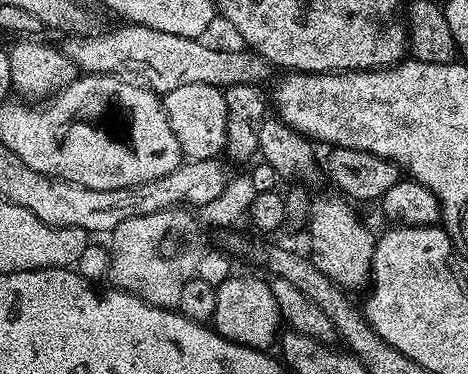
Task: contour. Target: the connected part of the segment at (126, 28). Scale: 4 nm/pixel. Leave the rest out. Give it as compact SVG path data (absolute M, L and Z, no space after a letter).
M119 24L116 30L105 30L82 36L67 36L62 39L61 48L69 60L73 60L76 68L83 74L108 74L114 78L125 80L129 84L143 86L162 96L173 92L173 88L181 88L185 84L209 84L226 88L243 83L262 84L273 73L271 63L266 62L260 54L239 50L214 50L206 46L206 41L185 36L173 36L173 32L157 32L157 28Z

